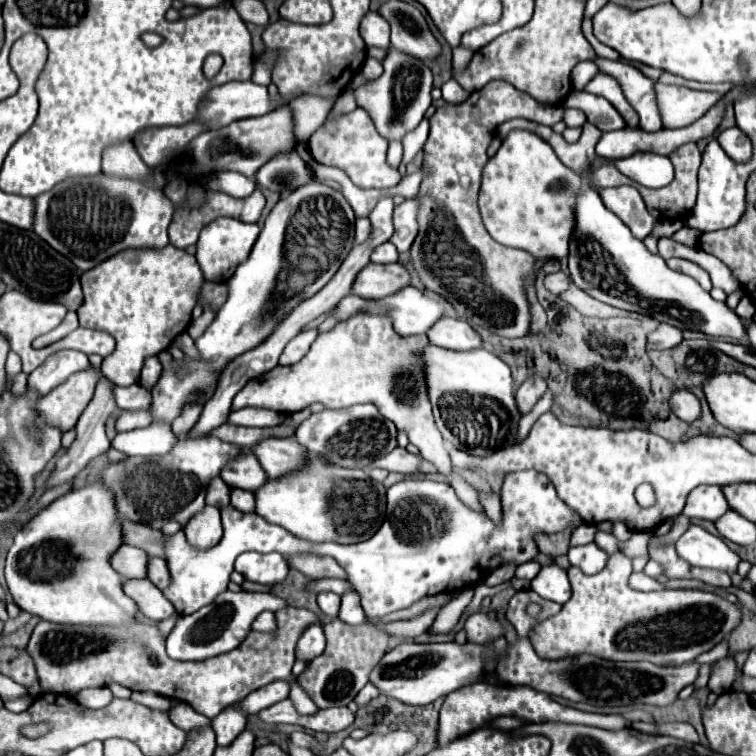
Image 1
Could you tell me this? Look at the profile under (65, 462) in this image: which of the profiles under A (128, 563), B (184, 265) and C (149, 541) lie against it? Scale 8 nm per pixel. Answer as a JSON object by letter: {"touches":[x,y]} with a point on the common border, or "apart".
{"A":"apart","B":{"touches":[108,378]},"C":"apart"}

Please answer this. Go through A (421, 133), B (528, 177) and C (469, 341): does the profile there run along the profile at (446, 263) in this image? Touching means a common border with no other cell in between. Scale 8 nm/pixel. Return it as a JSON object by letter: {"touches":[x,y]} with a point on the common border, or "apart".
{"A":{"touches":[427,135]},"B":{"touches":[485,225]},"C":{"touches":[466,321]}}

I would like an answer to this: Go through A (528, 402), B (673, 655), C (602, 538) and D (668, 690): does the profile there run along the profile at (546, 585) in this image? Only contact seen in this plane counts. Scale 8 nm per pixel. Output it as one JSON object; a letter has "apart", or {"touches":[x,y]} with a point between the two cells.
{"A":"apart","B":{"touches":[570,587]},"C":"apart","D":{"touches":[545,598]}}

